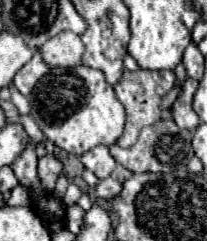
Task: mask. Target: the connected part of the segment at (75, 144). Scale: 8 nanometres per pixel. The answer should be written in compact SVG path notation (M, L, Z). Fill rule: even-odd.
M84 64L74 66L74 68L52 68L46 76L42 76L38 80L38 84L30 96L30 104L32 104L30 116L40 126L44 136L48 140L52 140L58 148L66 150L68 154L82 156L86 150L90 150L98 144L110 146L120 138L120 134L124 130L124 106L116 100L114 88L110 84L106 86L106 78L102 72L88 68Z

